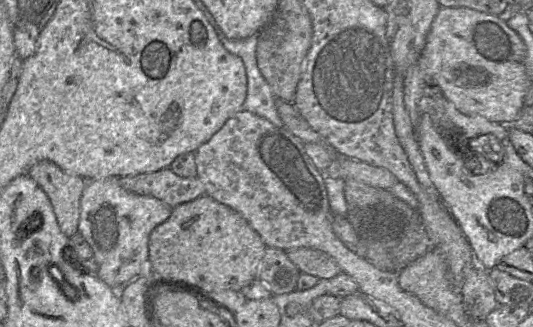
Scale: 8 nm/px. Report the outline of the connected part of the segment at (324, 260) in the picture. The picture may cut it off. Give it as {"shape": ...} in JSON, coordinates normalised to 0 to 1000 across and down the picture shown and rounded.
{"shape":[[[557,758],[535,771],[565,835],[614,856],[642,835],[630,798],[606,768]]]}

